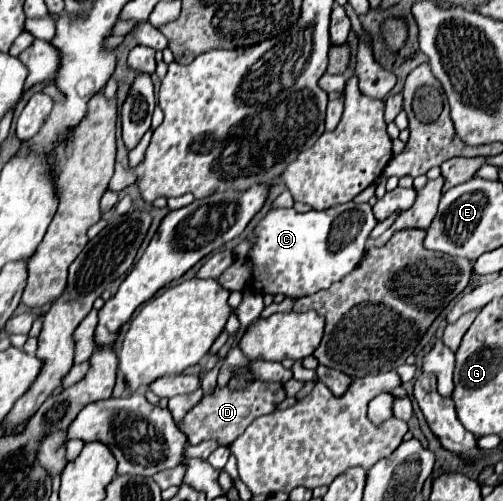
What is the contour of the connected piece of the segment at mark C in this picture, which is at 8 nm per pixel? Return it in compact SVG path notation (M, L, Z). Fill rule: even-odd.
M340 204L328 210L310 210L296 212L294 208L272 208L252 230L250 242L252 248L248 252L248 262L252 264L252 286L260 294L284 294L286 298L302 298L316 294L320 290L330 288L342 276L346 276L362 258L368 234L376 226L376 218L372 214L370 204Z

